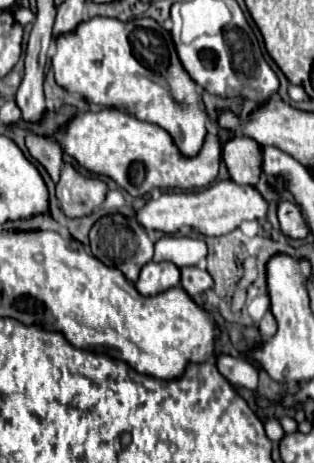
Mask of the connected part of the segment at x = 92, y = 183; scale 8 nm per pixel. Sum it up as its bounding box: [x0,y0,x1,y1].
[57,164,107,216]

